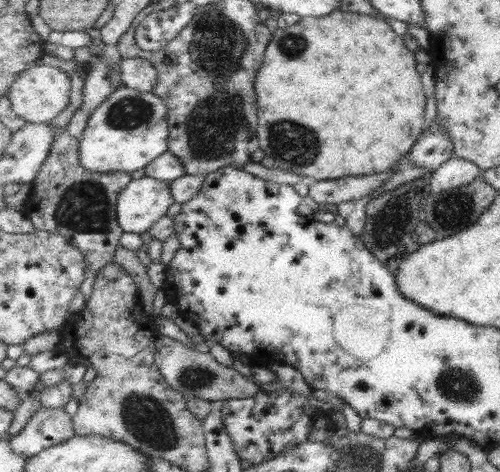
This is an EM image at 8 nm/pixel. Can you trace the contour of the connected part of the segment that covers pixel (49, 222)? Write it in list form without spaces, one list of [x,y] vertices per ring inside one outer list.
[[[77,71],[72,76],[70,104],[50,124],[55,128],[55,141],[48,160],[44,162],[37,180],[31,184],[31,195],[25,204],[24,213],[37,230],[57,233],[68,239],[72,246],[81,250],[87,260],[87,277],[80,291],[90,300],[99,271],[115,260],[125,231],[118,219],[118,198],[124,188],[138,175],[130,173],[98,173],[80,164],[79,140],[67,131],[72,117],[83,103],[85,74]]]

